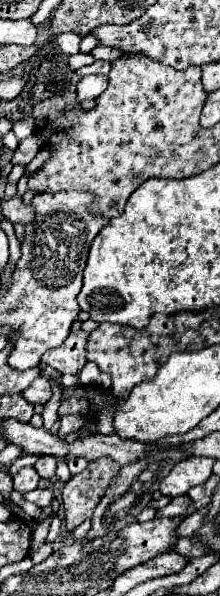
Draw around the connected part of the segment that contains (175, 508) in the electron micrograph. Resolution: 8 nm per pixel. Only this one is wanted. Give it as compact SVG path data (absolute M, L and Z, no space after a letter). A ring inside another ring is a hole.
M187 495L175 497L175 499L171 499L171 503L167 507L157 511L157 517L177 517L177 515L183 515L189 509L189 503L193 503L193 501Z

